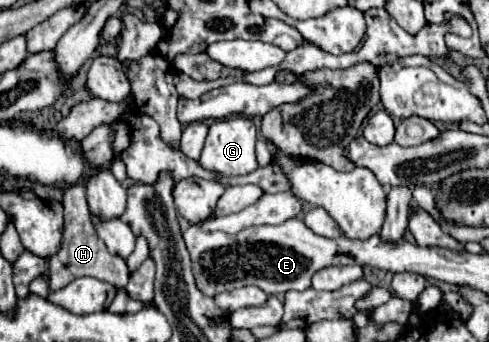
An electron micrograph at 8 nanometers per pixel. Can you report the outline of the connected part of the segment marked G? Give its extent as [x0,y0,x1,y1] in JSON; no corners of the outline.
[198,117,258,177]

